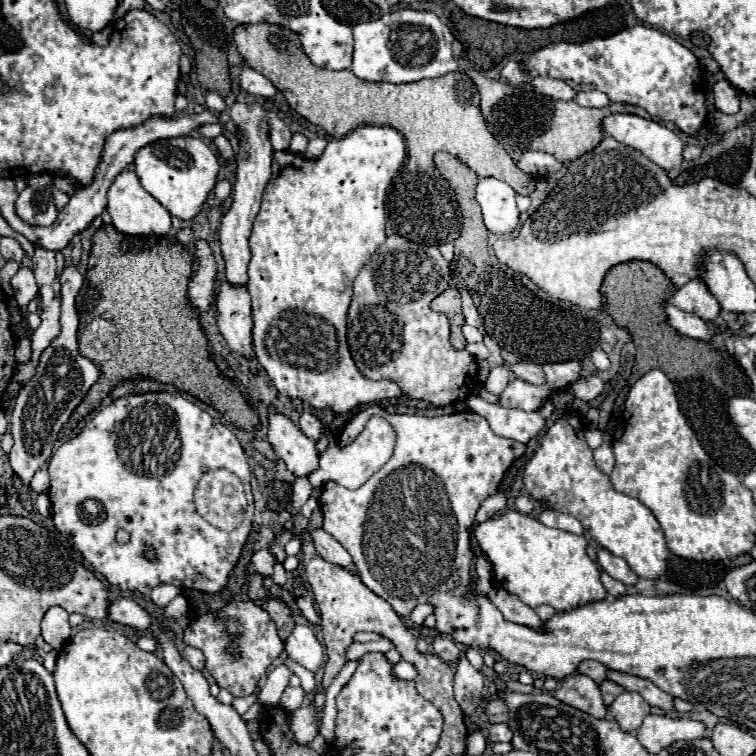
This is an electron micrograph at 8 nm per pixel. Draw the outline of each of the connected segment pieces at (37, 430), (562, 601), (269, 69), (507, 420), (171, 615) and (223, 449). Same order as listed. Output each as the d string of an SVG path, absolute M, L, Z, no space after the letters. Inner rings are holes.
M66 267L60 275L60 283L60 335L44 349L44 355L40 355L40 367L36 367L36 375L26 385L22 385L10 417L10 431L14 435L10 465L26 485L30 485L32 475L50 459L52 447L58 439L58 431L100 377L100 369L90 359L78 353L80 317L76 311L76 295L84 283L84 277L78 273L76 267Z
M506 511L476 525L476 541L490 559L496 583L514 593L528 607L550 605L556 611L570 611L578 605L606 599L608 591L600 581L600 567L588 557L588 539L568 531L542 525L530 515Z
M258 23L258 25L238 25L234 29L234 41L242 55L242 59L256 71L260 71L266 79L274 83L274 87L286 97L288 105L306 117L310 123L322 127L330 137L342 139L352 129L360 125L390 125L398 129L408 143L408 161L394 177L394 187L388 191L386 199L386 231L398 233L410 241L426 243L426 245L444 245L454 243L462 231L462 215L456 215L458 201L450 187L446 187L446 181L440 177L440 173L434 167L434 155L438 151L456 153L460 161L464 161L472 171L476 171L478 177L500 177L506 181L518 195L530 195L536 189L536 179L516 167L512 157L506 153L502 143L488 131L484 117L480 113L478 103L478 89L474 81L460 71L448 73L444 77L436 79L422 79L416 83L406 85L394 85L394 83L370 83L364 79L358 79L352 71L328 71L320 69L310 63L310 59L302 53L302 49L296 45L298 35L286 27L270 25L270 23Z
M476 395L468 397L468 407L474 413L482 415L490 423L490 429L496 435L514 439L518 443L528 443L532 437L536 437L544 429L544 419L540 417L538 411L526 413L520 409L492 405Z
M180 593L180 595L176 595L176 597L166 605L164 615L166 615L166 619L180 619L182 613L186 613L186 609L188 609L188 601L186 601L186 597Z
M160 391L116 399L112 405L96 413L78 437L64 443L52 455L48 473L48 497L52 503L52 519L56 529L72 537L74 547L98 573L106 577L110 585L116 585L122 591L130 589L140 593L150 593L160 583L172 583L176 587L188 587L206 593L218 593L226 587L228 573L234 569L252 527L252 471L238 437L194 401L186 399L182 393ZM216 469L228 469L238 475L250 501L244 521L234 531L212 527L194 509L194 489L198 481L204 473ZM116 529L126 529L130 533L128 545L118 545L114 541ZM144 545L152 545L156 549L156 561L148 561L142 557Z

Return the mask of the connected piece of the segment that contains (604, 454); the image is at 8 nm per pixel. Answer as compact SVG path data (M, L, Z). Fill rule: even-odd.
M602 443L602 445L594 451L594 461L596 461L596 467L598 467L604 475L610 475L610 473L612 473L612 467L614 467L612 445L610 445L610 443Z

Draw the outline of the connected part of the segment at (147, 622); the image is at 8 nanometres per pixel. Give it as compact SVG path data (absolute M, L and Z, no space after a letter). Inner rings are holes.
M118 599L110 603L110 619L140 631L148 631L154 623L154 617L132 599Z

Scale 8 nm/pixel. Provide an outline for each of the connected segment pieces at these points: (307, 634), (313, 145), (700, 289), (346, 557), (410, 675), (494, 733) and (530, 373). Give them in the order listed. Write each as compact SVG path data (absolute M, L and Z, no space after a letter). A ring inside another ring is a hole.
M296 625L290 633L290 637L286 639L286 653L290 659L298 661L300 665L304 665L312 673L316 673L322 663L324 649L318 643L310 625Z
M318 137L318 139L312 139L310 143L308 143L308 149L306 149L306 157L308 159L318 159L322 153L324 153L324 147L326 147L326 139L322 139L322 137Z
M692 279L684 287L680 287L672 295L670 303L682 311L688 311L688 313L702 317L704 321L712 321L720 313L720 303L708 291L706 283L700 279Z
M314 529L310 533L310 537L312 537L312 543L314 543L318 555L322 555L330 563L342 565L342 567L346 567L346 569L350 569L350 571L356 573L356 567L352 563L350 553L332 535L328 535L324 529Z
M400 661L400 663L394 665L394 675L398 679L414 679L416 677L416 667L412 667L412 663Z
M494 723L488 727L488 737L490 737L490 741L510 741L512 731L510 731L508 723Z
M514 363L514 365L510 365L510 369L516 373L516 377L520 377L532 385L544 385L546 383L546 375L544 375L542 367L536 363Z

